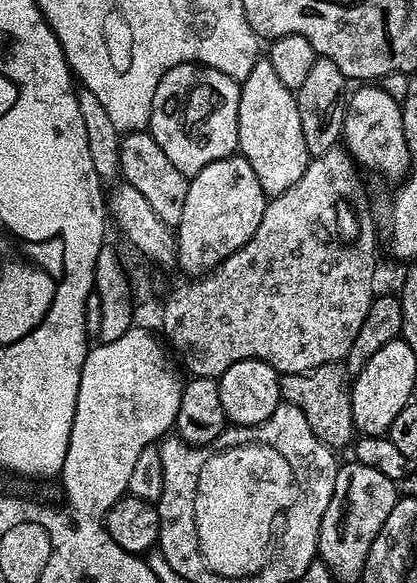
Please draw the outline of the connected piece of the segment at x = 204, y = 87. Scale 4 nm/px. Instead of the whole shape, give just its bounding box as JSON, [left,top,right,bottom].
[147,64,240,178]

